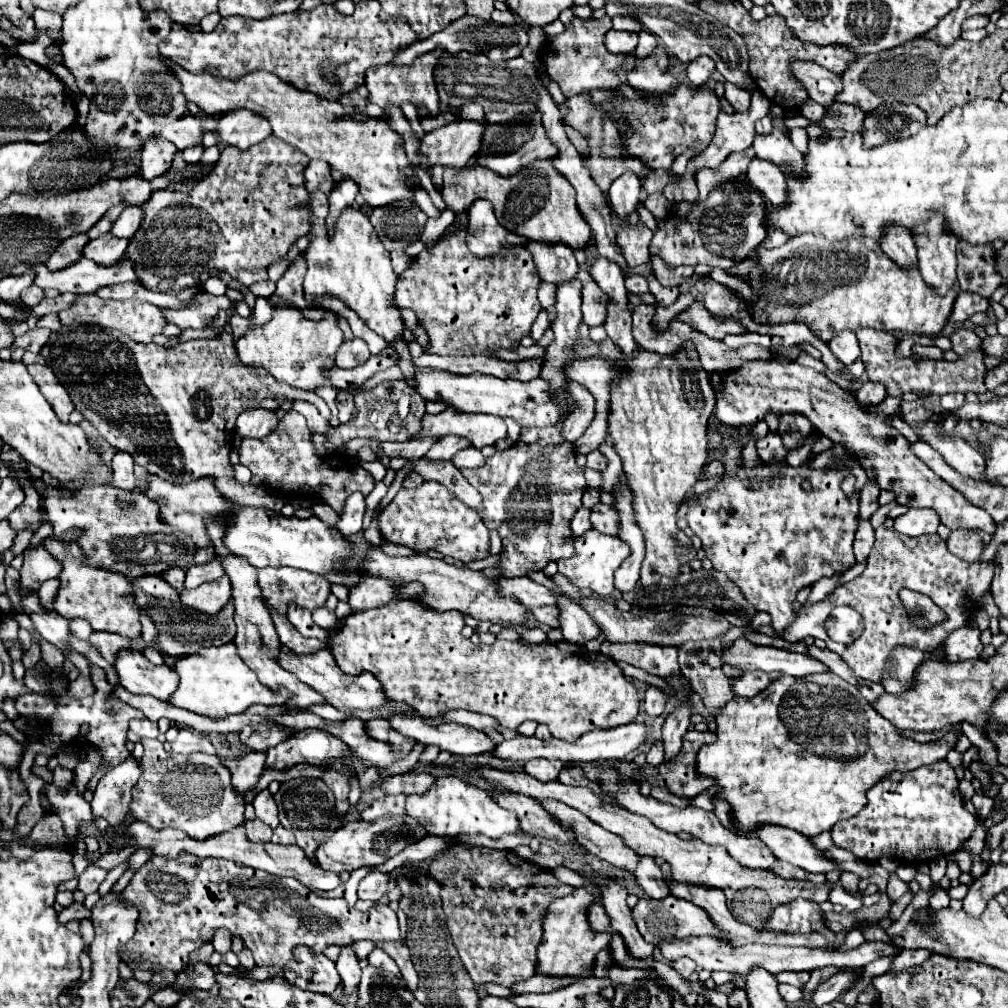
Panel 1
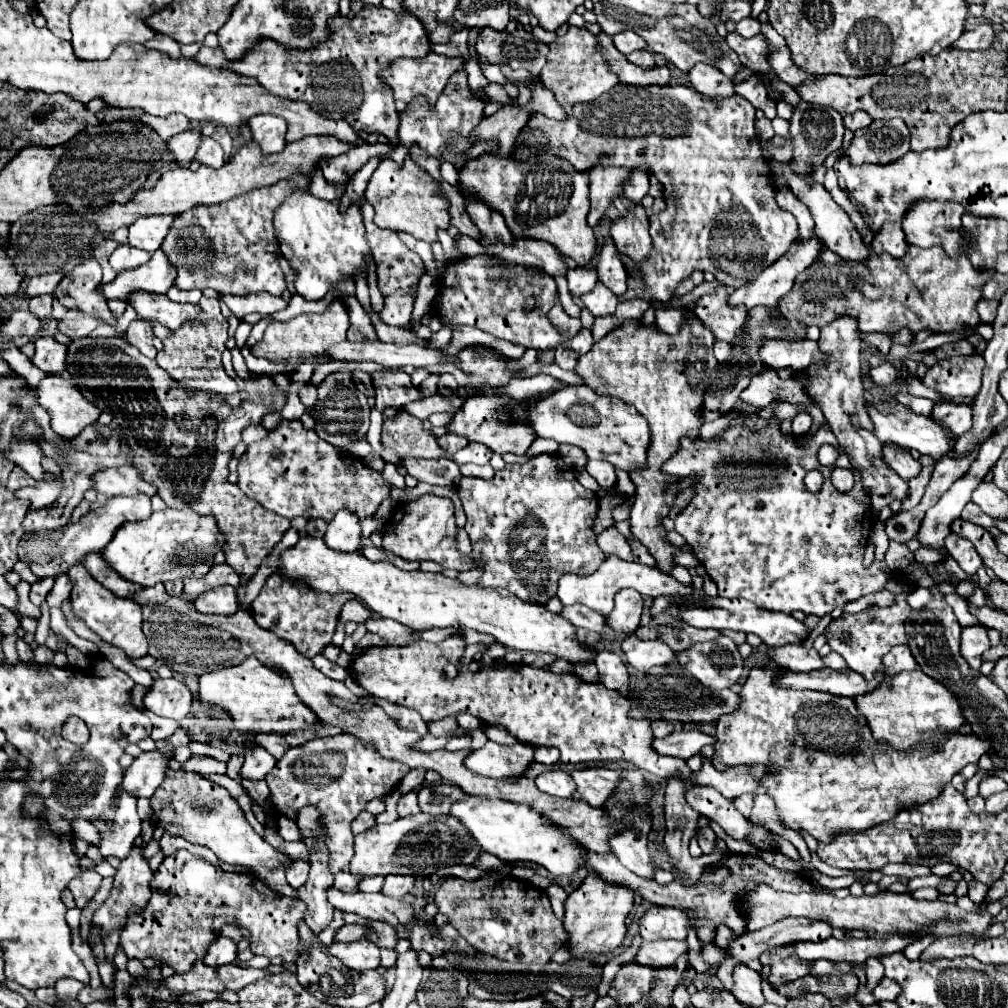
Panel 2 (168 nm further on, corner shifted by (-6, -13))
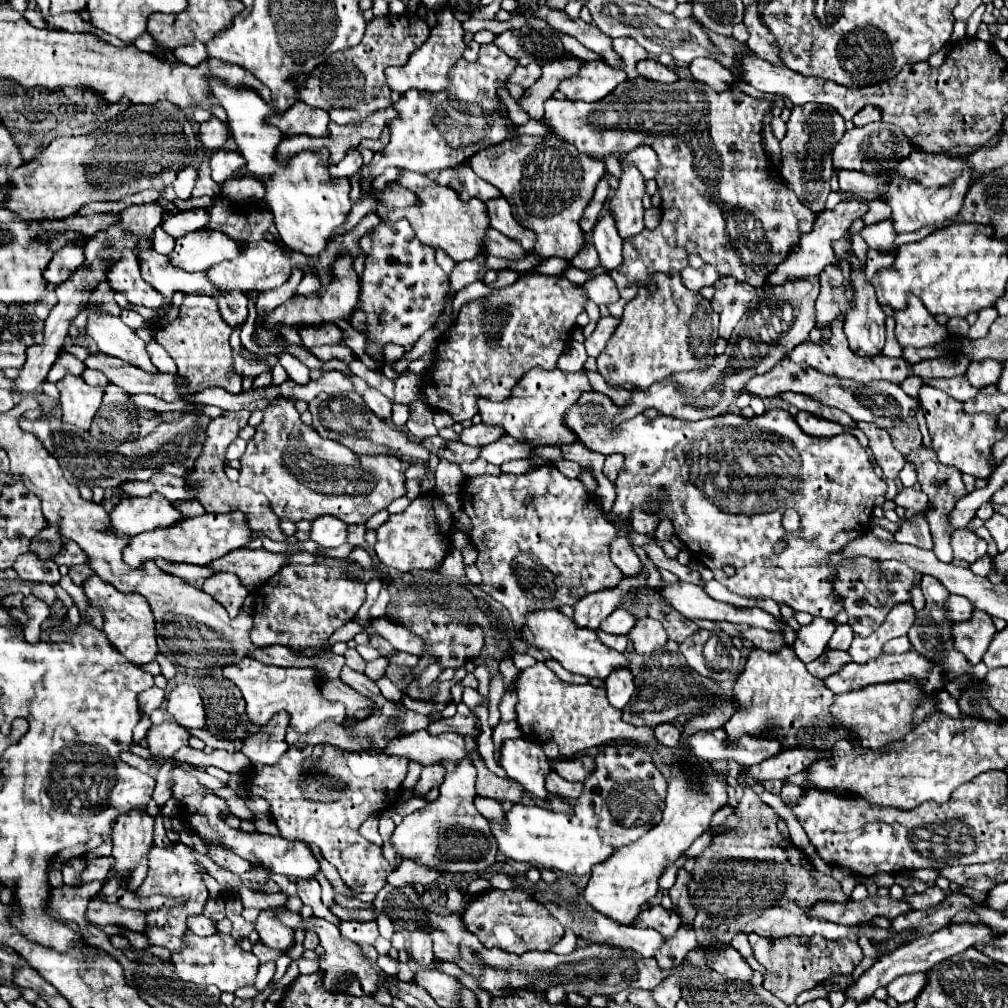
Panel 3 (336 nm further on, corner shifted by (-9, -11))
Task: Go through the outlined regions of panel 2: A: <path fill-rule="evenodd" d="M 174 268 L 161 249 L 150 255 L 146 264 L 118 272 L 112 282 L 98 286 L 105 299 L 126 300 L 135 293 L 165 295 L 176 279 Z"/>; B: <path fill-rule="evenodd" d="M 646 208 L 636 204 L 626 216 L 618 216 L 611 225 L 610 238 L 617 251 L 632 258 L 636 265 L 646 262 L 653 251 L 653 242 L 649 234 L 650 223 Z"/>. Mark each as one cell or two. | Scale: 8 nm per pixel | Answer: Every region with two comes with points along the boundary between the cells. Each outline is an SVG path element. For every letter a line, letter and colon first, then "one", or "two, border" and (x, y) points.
A: one
B: one

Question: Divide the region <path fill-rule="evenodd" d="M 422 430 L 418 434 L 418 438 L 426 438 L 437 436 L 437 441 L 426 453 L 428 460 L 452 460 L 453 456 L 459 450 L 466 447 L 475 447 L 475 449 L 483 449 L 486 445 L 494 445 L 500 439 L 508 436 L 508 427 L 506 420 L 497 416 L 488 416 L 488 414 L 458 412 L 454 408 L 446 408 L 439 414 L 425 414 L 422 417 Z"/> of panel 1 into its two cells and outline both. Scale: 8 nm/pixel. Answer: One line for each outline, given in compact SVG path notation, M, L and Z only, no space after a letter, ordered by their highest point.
M446 408L439 414L425 414L422 417L422 430L418 438L437 436L466 437L475 449L494 445L508 436L506 420L488 414L458 412Z
M444 436L440 438L426 453L428 460L452 460L459 450L471 447L472 444L466 437Z

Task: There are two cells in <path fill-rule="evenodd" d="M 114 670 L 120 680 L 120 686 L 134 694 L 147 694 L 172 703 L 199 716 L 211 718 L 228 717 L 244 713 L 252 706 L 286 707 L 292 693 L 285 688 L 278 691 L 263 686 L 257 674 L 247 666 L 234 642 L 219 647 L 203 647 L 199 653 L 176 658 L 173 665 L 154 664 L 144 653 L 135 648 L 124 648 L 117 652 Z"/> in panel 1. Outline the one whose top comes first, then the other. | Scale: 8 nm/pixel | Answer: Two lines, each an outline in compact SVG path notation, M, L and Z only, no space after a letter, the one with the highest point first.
M234 642L225 643L219 647L215 645L203 647L199 653L176 658L173 668L179 675L179 685L168 702L175 707L193 711L199 716L224 718L244 713L252 706L285 708L287 700L292 696L292 693L285 688L274 691L263 686L257 674L239 656Z
M135 648L118 651L114 668L120 686L128 692L152 695L160 701L168 702L179 685L179 675L173 665L154 664Z

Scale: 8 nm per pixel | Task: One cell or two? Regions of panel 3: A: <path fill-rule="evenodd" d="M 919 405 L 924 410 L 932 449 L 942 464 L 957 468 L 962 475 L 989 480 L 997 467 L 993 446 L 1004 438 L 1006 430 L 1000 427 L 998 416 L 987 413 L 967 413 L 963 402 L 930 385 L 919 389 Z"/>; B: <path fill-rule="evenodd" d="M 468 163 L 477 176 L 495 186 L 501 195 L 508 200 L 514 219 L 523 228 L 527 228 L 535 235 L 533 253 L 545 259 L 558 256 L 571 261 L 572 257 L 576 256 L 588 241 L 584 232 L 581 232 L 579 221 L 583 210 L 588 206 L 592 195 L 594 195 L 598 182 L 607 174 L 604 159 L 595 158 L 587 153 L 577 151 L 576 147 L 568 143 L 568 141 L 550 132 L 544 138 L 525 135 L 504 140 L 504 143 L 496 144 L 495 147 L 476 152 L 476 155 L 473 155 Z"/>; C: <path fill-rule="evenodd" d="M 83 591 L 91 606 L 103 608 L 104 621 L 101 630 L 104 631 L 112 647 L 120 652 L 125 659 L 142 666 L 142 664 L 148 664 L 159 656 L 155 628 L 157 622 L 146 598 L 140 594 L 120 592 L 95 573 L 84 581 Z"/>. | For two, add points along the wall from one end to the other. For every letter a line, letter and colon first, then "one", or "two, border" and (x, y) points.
A: one
B: one
C: one

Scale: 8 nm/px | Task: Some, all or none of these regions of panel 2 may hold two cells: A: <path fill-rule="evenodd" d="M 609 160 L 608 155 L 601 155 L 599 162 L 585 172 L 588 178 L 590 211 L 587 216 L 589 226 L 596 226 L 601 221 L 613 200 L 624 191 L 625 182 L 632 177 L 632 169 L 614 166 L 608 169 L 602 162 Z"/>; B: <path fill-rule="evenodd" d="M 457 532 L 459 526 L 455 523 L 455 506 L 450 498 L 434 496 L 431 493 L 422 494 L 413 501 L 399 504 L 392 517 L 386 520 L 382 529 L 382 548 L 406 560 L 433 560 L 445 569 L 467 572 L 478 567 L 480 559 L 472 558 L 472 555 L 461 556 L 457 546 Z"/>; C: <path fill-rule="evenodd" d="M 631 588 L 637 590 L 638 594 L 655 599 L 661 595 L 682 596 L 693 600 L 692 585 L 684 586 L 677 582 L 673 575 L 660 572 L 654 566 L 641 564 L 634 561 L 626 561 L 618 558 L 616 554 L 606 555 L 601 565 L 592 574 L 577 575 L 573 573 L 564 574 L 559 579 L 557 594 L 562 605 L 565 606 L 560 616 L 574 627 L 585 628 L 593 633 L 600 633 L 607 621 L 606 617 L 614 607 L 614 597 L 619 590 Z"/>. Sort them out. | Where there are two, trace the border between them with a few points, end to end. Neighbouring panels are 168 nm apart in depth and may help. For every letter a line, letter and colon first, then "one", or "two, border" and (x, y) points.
A: one
B: one
C: two, border (565, 606), (581, 604), (600, 613), (605, 618)

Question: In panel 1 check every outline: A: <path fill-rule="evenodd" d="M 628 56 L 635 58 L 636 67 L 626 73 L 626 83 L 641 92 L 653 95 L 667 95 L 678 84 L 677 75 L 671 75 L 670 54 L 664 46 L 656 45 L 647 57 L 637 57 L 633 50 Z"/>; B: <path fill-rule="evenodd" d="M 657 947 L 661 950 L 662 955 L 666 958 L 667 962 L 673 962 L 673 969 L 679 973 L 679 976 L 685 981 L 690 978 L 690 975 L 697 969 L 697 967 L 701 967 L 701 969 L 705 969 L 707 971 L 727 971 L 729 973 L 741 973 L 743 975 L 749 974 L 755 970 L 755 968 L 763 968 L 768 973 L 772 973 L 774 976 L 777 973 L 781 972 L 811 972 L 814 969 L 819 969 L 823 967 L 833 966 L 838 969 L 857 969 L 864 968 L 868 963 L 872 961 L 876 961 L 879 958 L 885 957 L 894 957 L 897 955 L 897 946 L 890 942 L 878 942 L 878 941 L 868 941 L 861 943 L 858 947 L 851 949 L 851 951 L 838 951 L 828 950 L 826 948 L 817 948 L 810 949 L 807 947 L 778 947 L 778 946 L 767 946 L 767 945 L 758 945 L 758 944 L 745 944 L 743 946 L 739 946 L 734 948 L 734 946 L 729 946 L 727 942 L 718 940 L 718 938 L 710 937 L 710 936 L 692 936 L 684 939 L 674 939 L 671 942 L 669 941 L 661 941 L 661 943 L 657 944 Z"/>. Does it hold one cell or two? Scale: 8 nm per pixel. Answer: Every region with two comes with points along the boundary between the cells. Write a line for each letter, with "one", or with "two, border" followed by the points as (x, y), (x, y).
A: one
B: two, border (673, 962), (680, 957), (686, 956), (698, 965)

